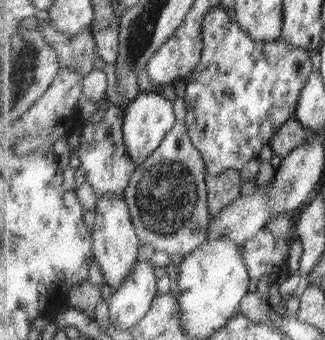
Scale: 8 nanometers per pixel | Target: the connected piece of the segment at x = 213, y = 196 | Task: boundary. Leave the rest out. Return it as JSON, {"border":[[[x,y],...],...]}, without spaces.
{"border":[[[230,168],[223,174],[206,174],[208,186],[208,206],[211,217],[217,217],[226,206],[233,204],[241,194],[241,174],[239,170]]]}

